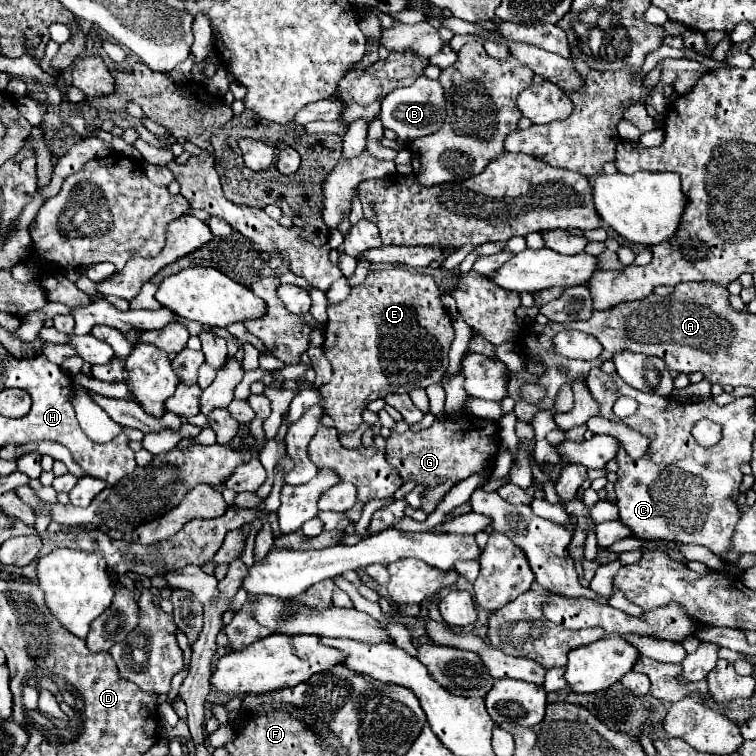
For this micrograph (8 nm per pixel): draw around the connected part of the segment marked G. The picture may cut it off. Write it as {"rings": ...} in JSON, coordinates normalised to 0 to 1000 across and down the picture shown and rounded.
{"rings":[[[608,546],[601,554],[585,554],[585,560],[579,562],[579,557],[558,570],[537,570],[537,573],[519,573],[511,581],[511,607],[529,623],[529,631],[537,634],[548,634],[550,639],[563,639],[569,647],[561,652],[558,660],[558,673],[563,679],[571,679],[577,673],[577,668],[585,663],[585,657],[611,634],[627,628],[627,626],[638,626],[638,623],[648,623],[653,610],[656,610],[656,597],[661,591],[661,575],[659,575],[659,562],[653,562],[651,557],[640,557],[640,554],[627,554],[622,549]]]}

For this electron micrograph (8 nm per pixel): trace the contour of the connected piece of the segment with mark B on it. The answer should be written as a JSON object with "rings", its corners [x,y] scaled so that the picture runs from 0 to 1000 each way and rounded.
{"rings":[[[553,102],[545,112],[521,118],[505,131],[503,160],[511,171],[519,171],[529,187],[548,187],[561,179],[571,179],[587,165],[587,120],[579,107]]]}

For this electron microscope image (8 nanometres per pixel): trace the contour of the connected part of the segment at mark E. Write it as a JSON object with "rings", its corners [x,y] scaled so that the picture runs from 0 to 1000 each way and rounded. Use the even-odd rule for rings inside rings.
{"rings":[[[532,353],[489,358],[479,377],[468,380],[452,401],[434,403],[434,427],[429,440],[429,467],[439,480],[439,504],[423,512],[431,528],[429,544],[442,552],[447,573],[471,570],[479,560],[484,536],[513,520],[542,520],[550,512],[582,507],[593,485],[593,464],[601,448],[595,417],[585,403],[585,385],[574,366]]]}

